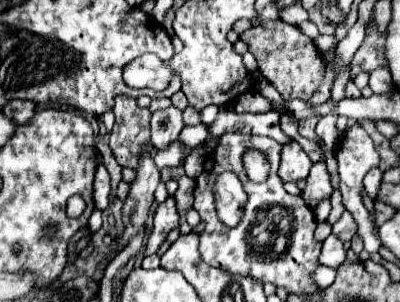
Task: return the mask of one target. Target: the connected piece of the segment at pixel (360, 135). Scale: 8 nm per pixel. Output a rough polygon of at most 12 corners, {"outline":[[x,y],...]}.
{"outline":[[361,125],[335,147],[345,209],[355,217],[365,251],[379,251],[363,205],[363,177],[379,153]]}

